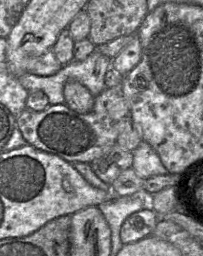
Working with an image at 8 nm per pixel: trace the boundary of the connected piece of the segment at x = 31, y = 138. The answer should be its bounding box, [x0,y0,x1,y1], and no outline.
[16,87,129,163]

